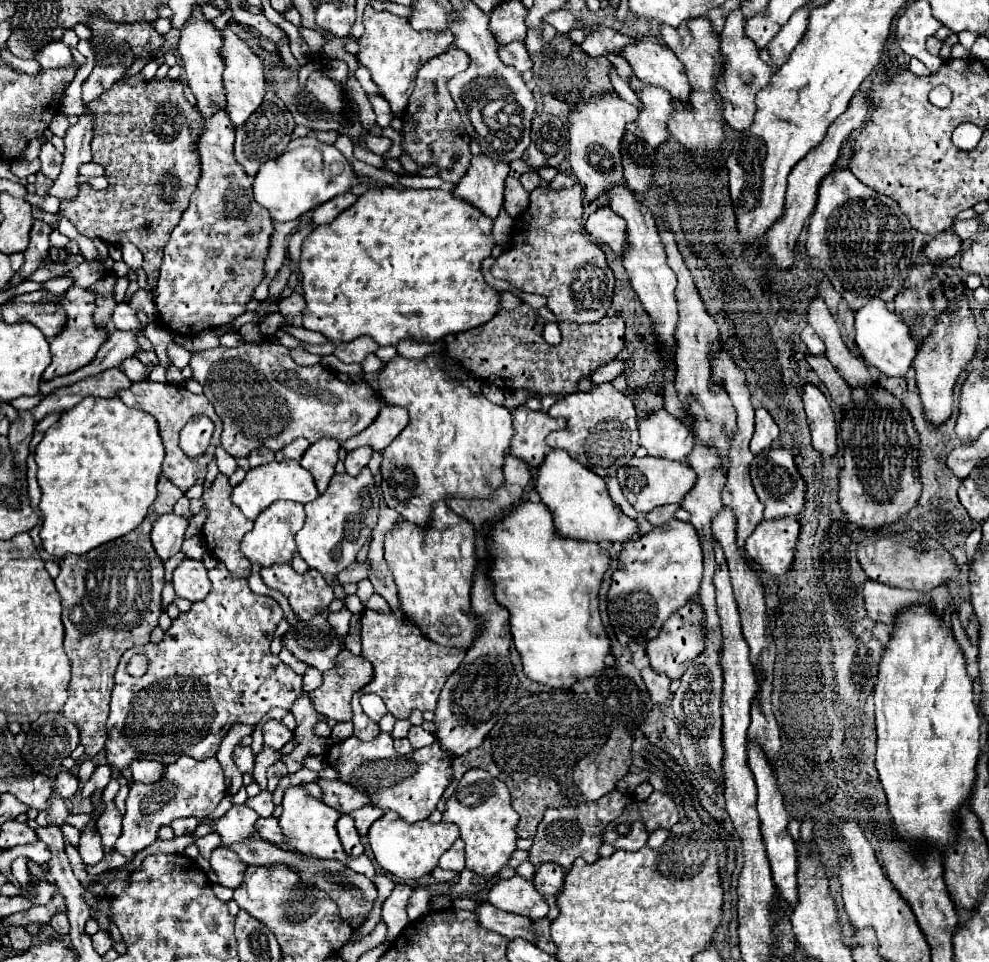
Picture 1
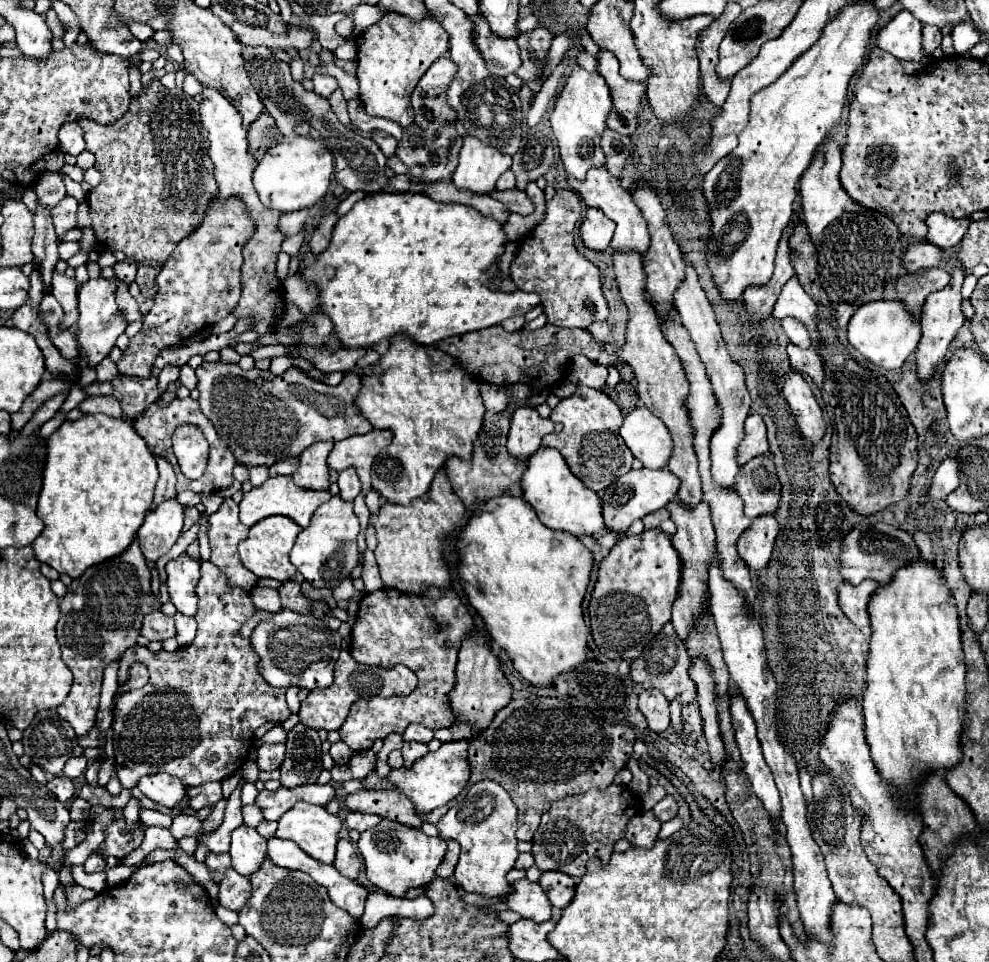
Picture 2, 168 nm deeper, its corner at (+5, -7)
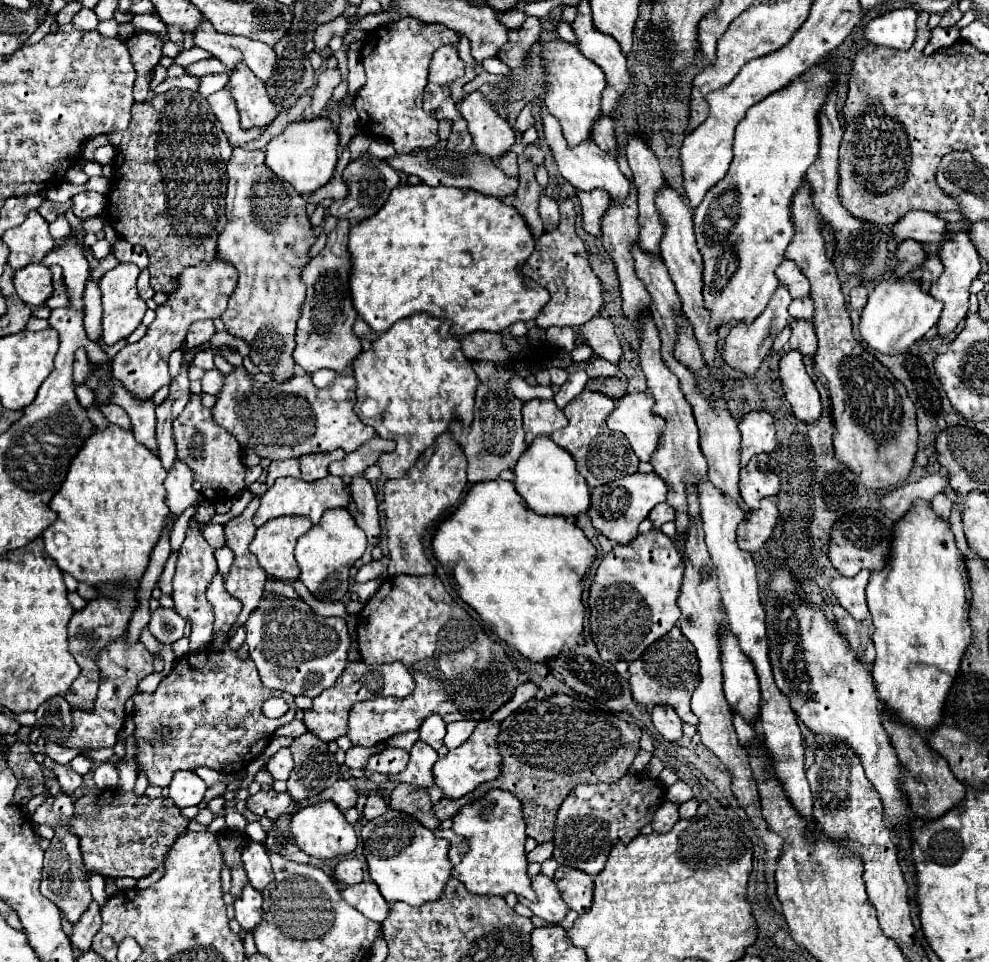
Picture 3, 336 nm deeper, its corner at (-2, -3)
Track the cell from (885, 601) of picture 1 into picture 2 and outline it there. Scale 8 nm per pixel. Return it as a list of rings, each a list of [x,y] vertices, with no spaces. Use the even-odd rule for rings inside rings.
[[[865,580],[865,584],[853,586],[849,582],[845,582],[837,592],[839,592],[839,604],[841,610],[847,614],[847,618],[857,626],[857,628],[865,628],[869,626],[869,600],[877,590],[877,582],[875,580]]]

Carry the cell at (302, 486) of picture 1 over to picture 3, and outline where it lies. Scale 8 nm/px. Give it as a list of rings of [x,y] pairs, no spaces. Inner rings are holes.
[[[328,474],[326,478],[316,480],[316,482],[304,482],[300,478],[280,478],[274,482],[272,488],[268,488],[266,494],[260,496],[260,508],[254,516],[254,526],[260,528],[268,520],[278,518],[278,516],[288,516],[288,514],[304,514],[316,524],[326,510],[348,508],[348,504],[350,504],[350,492],[340,476]]]

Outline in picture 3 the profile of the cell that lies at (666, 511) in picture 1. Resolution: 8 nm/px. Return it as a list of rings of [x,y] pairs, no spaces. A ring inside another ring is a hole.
[[[662,502],[662,504],[656,504],[656,506],[650,510],[650,516],[648,516],[648,518],[652,520],[654,528],[658,530],[664,522],[672,522],[672,520],[674,520],[674,510],[672,510],[666,502]]]

